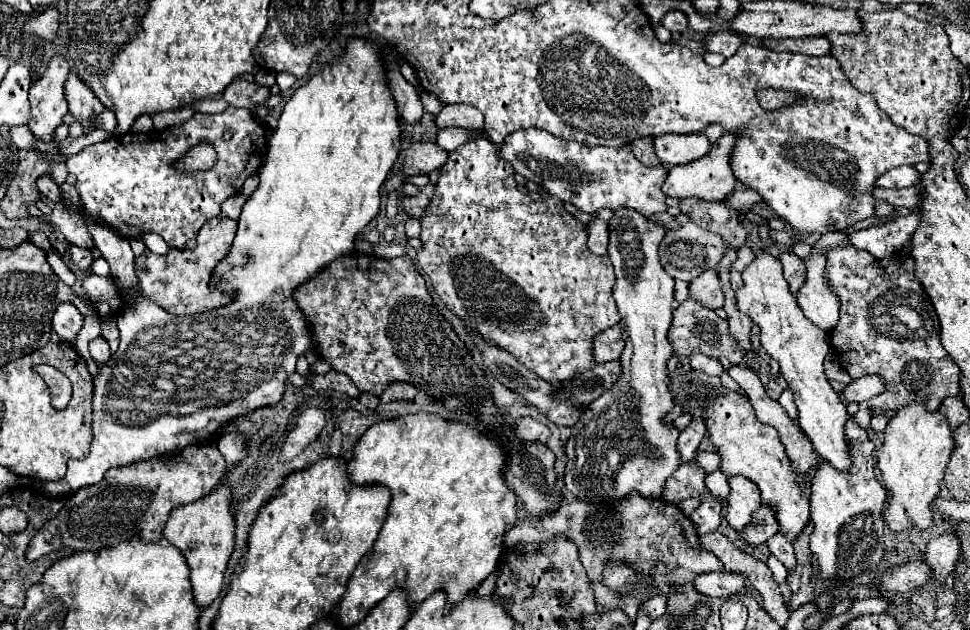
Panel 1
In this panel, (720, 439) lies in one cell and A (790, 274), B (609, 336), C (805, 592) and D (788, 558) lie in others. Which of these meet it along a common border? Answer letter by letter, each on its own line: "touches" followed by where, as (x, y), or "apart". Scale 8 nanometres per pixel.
A: apart
B: apart
C: touches (801, 532)
D: touches (785, 537)

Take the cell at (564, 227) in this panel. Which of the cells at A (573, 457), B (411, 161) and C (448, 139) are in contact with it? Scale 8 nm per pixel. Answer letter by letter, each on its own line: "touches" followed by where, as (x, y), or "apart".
A: touches (612, 288)
B: touches (445, 161)
C: touches (466, 142)

